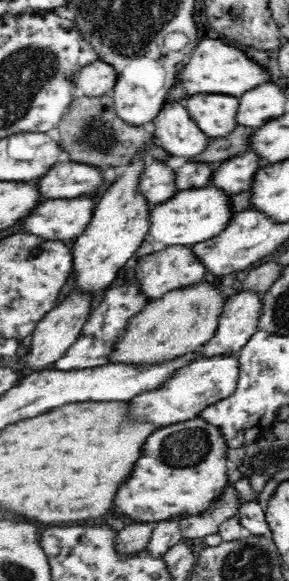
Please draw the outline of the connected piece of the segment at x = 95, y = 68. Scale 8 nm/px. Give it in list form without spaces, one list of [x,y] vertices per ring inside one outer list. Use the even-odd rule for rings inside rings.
[[[95,60],[75,76],[80,93],[88,97],[112,94],[120,78],[115,65],[101,60]]]

